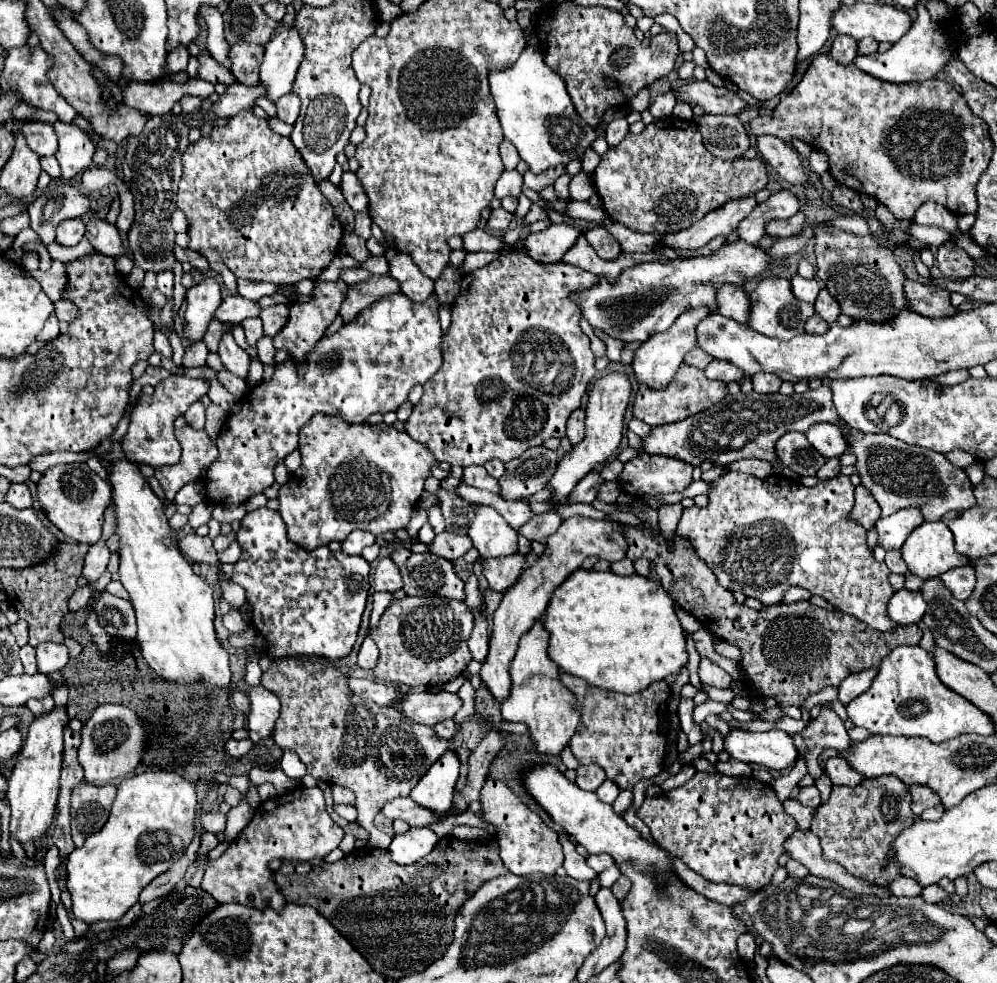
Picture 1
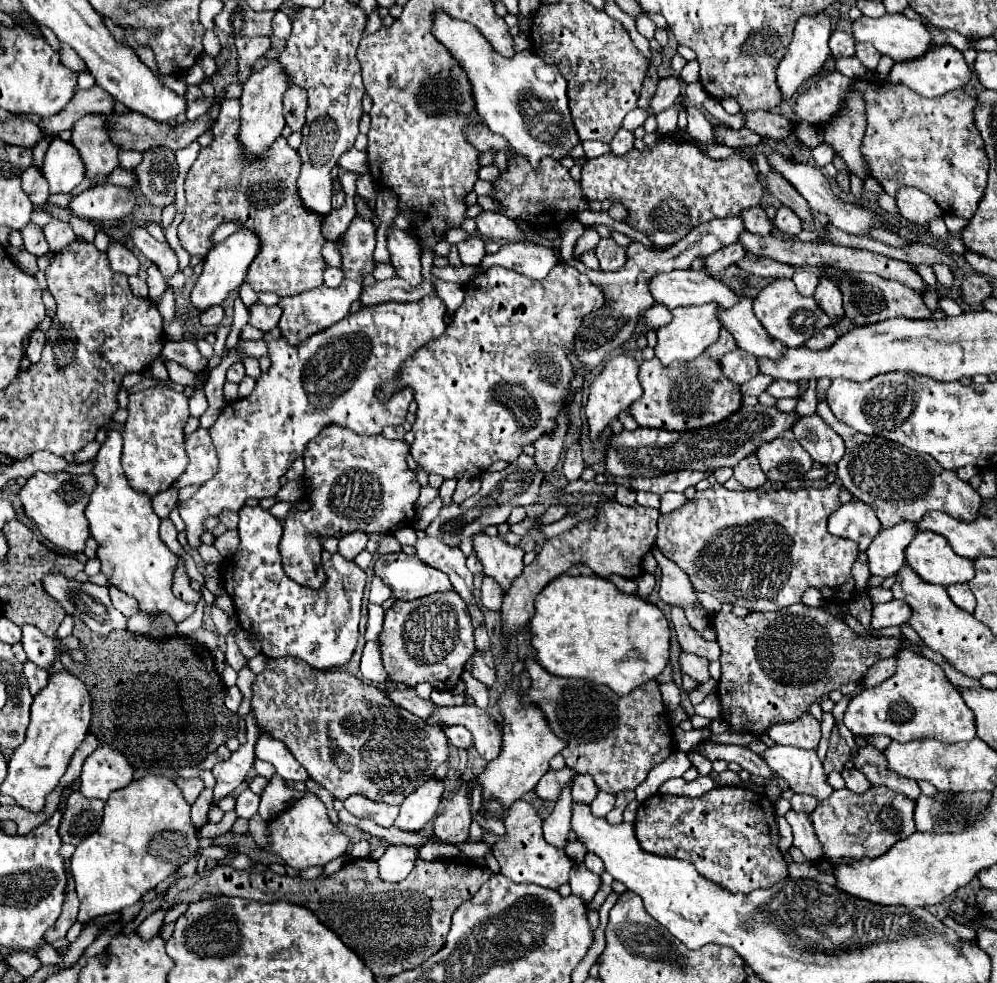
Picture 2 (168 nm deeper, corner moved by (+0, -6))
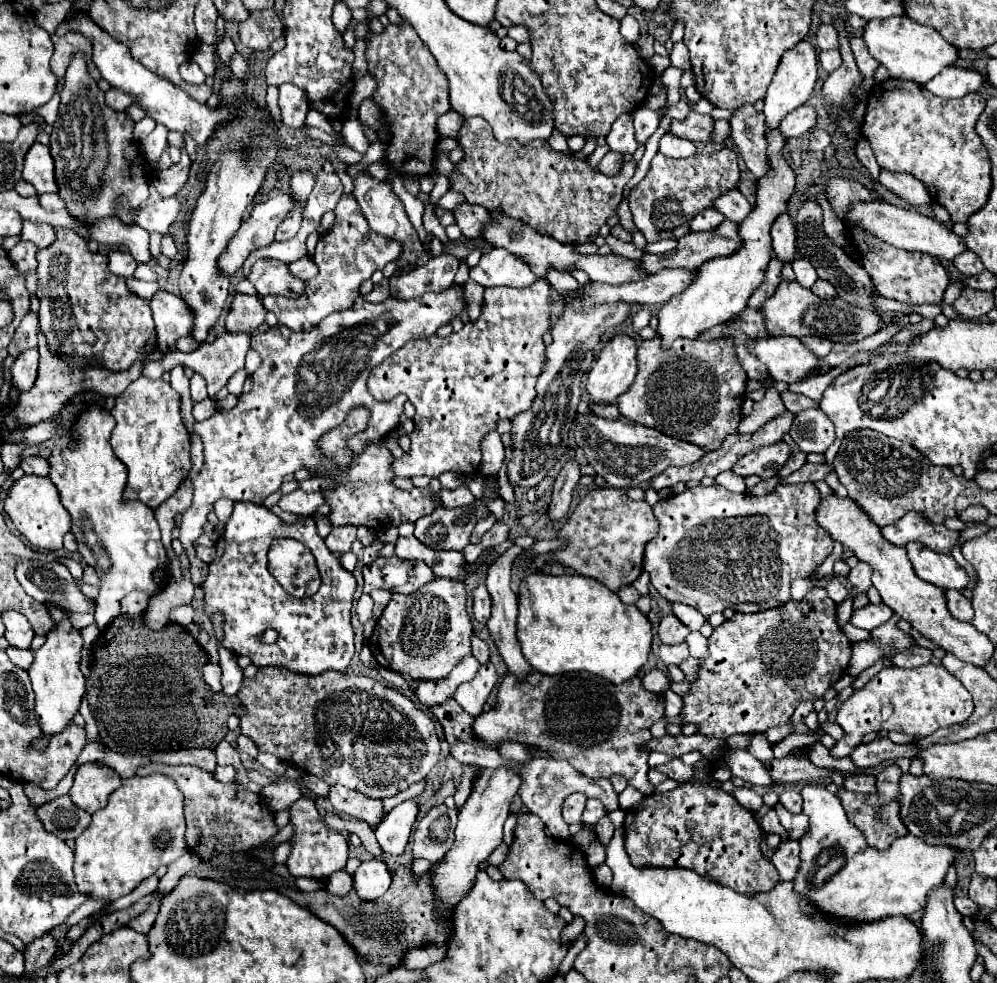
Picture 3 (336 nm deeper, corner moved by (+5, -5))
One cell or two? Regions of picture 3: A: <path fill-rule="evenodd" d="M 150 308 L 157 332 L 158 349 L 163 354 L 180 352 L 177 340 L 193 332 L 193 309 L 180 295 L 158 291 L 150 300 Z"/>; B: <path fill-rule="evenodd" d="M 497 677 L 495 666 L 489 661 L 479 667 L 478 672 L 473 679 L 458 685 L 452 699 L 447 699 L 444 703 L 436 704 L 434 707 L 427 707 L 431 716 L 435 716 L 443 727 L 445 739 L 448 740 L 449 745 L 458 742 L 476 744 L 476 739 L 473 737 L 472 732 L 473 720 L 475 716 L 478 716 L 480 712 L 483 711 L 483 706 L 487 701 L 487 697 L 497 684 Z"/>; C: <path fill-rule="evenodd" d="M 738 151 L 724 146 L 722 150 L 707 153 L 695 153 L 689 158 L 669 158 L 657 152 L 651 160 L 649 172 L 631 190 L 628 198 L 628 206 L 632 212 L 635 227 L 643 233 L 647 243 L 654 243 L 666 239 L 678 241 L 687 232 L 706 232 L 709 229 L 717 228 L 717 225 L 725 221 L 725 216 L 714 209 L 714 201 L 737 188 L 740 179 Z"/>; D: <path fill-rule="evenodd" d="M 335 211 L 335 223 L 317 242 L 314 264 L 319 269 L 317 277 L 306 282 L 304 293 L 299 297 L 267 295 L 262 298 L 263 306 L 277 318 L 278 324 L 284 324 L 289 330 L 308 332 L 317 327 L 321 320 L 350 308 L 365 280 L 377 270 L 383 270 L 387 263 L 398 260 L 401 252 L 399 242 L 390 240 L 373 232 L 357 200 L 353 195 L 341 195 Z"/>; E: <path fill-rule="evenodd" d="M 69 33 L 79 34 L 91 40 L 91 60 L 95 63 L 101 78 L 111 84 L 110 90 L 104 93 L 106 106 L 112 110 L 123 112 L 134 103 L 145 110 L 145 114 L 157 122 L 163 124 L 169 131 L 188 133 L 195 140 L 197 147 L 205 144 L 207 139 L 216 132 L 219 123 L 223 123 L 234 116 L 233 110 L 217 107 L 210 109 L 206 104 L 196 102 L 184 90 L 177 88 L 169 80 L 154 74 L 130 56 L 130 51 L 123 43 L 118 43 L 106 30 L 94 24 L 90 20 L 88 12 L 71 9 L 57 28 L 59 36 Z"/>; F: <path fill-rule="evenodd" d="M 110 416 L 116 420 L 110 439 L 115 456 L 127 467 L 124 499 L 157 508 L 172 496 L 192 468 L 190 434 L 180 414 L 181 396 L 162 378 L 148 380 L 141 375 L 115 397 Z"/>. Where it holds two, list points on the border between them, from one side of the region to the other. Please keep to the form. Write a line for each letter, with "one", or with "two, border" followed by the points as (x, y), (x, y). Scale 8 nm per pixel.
A: one
B: two, border (452, 699), (464, 711), (474, 716)
C: two, border (713, 208), (709, 207), (698, 213), (689, 222), (690, 230)
D: one
E: two, border (111, 88), (121, 89), (130, 95), (135, 102)
F: one

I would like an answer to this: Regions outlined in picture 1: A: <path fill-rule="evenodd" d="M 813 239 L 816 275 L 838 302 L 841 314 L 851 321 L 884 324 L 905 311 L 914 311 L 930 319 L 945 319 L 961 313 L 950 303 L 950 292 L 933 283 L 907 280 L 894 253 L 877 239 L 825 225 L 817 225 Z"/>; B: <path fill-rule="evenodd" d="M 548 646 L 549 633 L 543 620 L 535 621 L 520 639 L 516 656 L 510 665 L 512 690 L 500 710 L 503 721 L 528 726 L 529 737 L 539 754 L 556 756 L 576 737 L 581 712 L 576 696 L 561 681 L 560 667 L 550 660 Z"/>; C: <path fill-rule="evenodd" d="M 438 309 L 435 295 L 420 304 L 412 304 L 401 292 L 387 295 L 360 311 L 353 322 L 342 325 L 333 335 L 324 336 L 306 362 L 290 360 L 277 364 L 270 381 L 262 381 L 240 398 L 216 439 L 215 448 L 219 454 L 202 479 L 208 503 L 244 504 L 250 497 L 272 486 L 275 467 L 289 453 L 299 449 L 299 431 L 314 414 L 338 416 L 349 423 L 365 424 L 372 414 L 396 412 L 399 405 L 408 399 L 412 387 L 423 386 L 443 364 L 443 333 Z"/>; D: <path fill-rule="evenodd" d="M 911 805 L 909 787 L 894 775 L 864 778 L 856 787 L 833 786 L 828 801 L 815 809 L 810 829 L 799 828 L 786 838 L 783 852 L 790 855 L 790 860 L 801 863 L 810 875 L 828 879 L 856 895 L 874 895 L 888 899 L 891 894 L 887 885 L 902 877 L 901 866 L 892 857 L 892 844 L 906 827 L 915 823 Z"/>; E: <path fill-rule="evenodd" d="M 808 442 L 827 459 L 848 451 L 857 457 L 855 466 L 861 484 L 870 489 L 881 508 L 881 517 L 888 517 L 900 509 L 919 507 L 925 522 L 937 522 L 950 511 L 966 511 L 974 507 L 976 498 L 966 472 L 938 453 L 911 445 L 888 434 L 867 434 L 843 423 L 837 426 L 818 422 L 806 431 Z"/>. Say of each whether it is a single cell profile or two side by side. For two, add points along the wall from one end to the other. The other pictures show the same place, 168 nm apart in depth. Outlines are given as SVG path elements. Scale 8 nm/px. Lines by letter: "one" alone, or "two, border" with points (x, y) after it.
A: two, border (906, 279), (904, 294), (908, 299), (911, 310)
B: one
C: one
D: two, border (811, 829), (819, 839), (822, 856), (826, 860), (841, 864), (859, 878), (886, 886)
E: two, border (839, 426), (847, 441), (848, 450)

